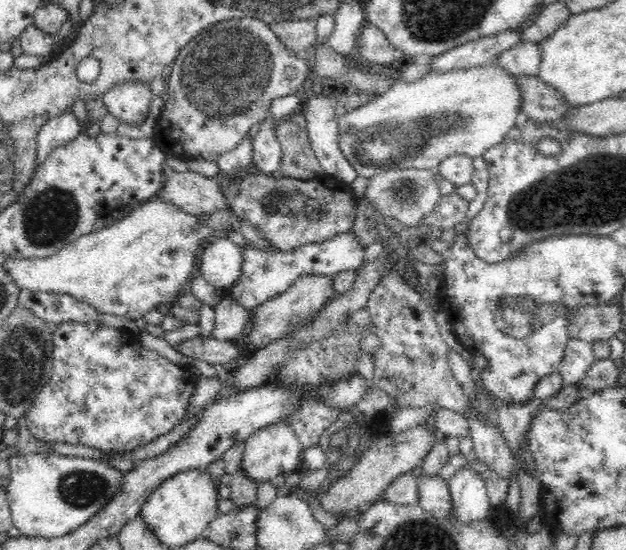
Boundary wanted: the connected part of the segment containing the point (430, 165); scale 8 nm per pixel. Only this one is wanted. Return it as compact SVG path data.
M475 66L445 72L429 72L413 82L395 80L385 93L368 98L363 105L338 116L339 146L359 177L375 171L425 169L435 171L447 158L462 154L471 158L484 156L485 151L504 141L509 131L522 121L521 98L515 75L502 67Z

